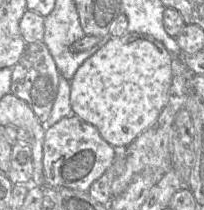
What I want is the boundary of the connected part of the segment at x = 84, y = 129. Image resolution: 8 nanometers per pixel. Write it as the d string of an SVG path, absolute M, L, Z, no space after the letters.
M74 114L64 117L44 134L42 159L44 183L52 188L65 187L88 192L90 186L111 166L117 150L100 136L93 125Z

